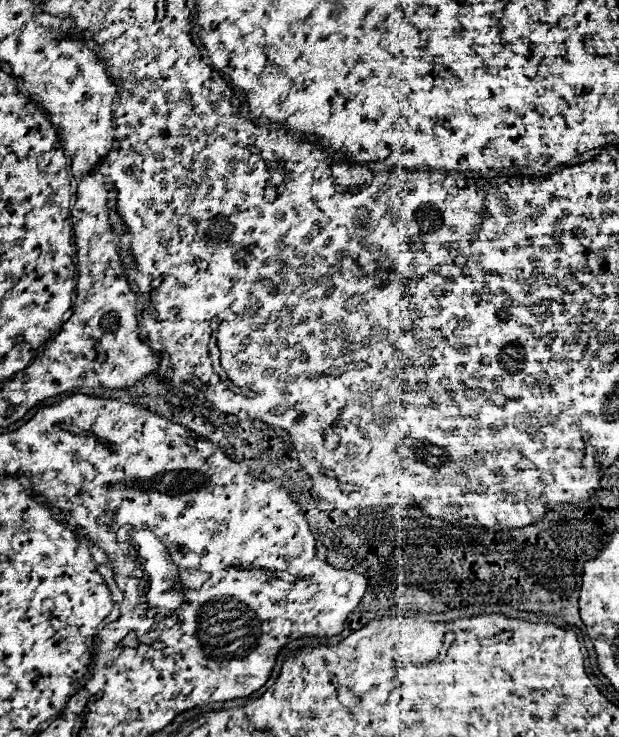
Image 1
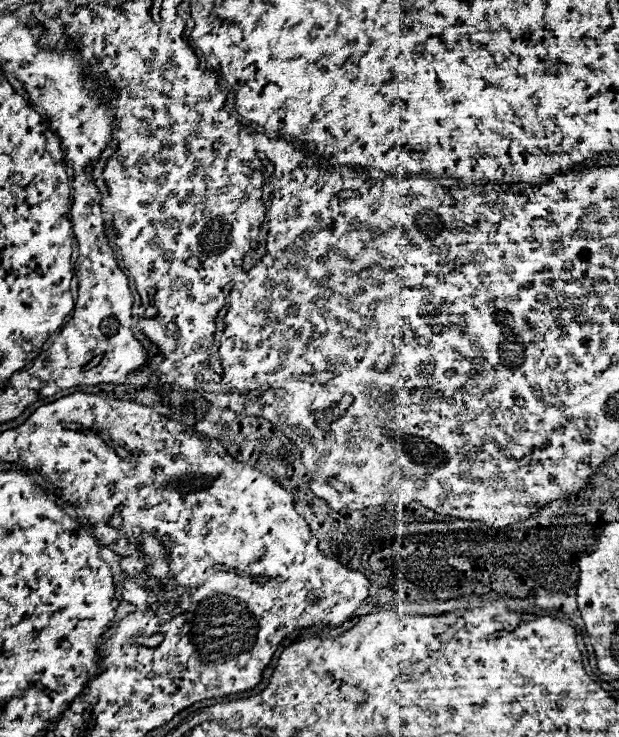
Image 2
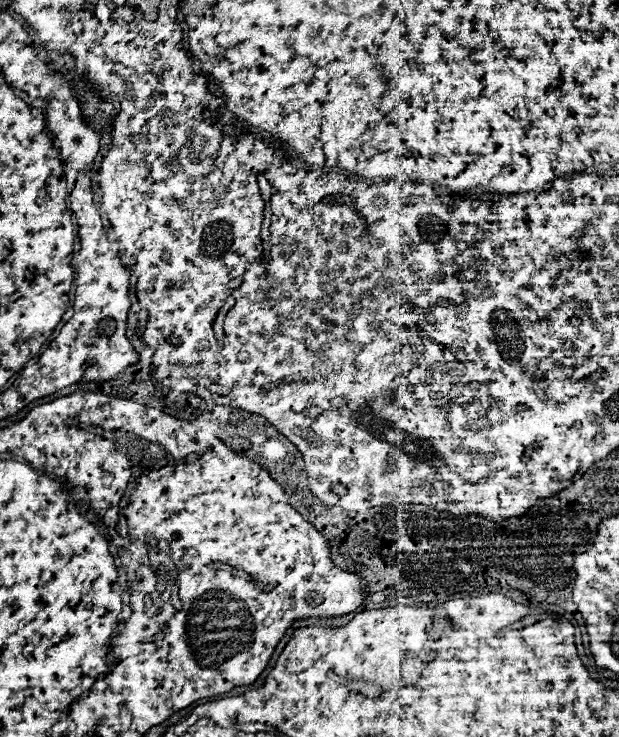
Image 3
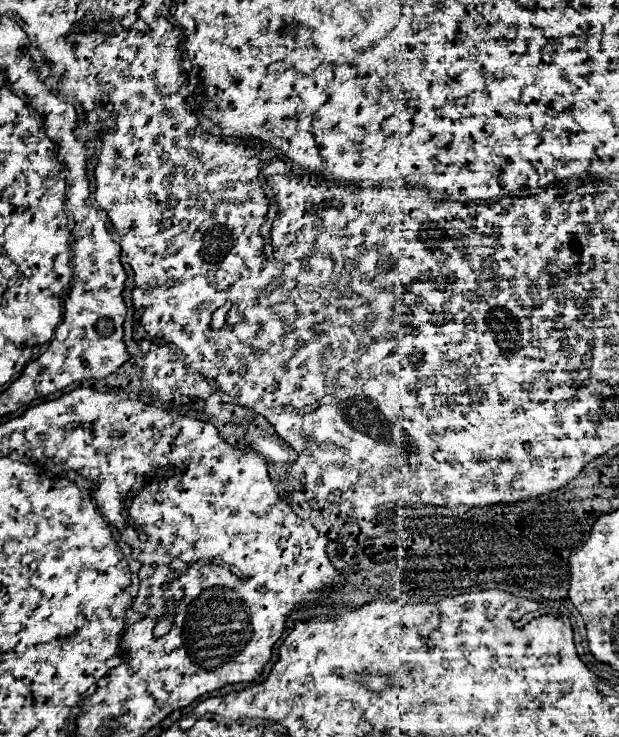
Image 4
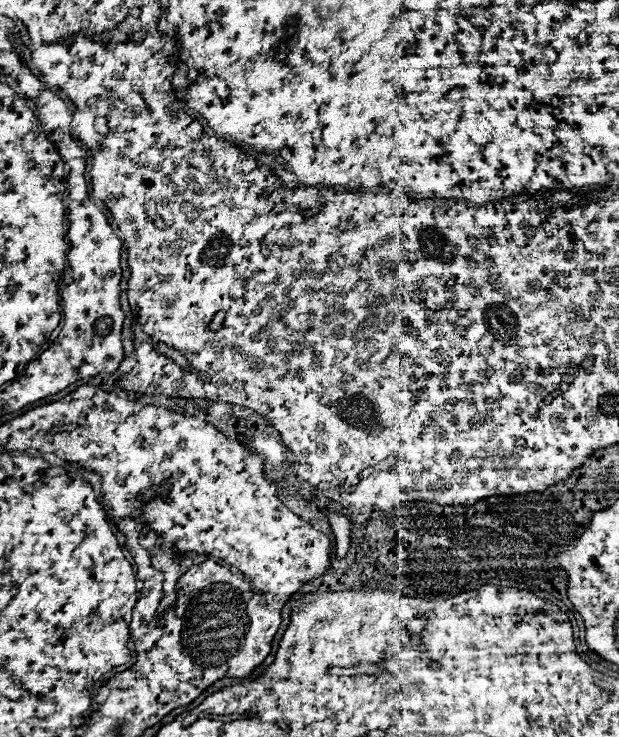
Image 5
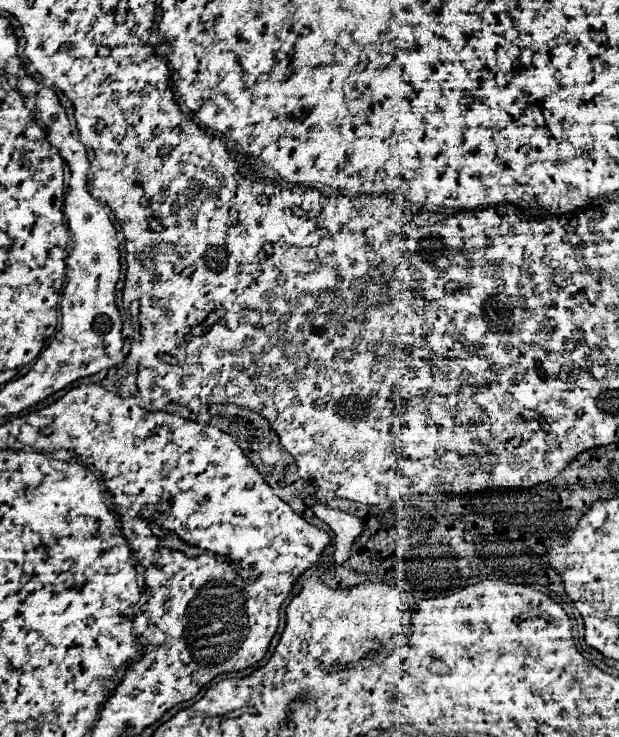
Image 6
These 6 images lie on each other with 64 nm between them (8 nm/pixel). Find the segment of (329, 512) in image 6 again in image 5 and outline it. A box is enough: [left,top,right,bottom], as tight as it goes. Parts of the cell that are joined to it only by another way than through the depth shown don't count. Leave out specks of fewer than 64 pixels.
[328,514,352,558]

